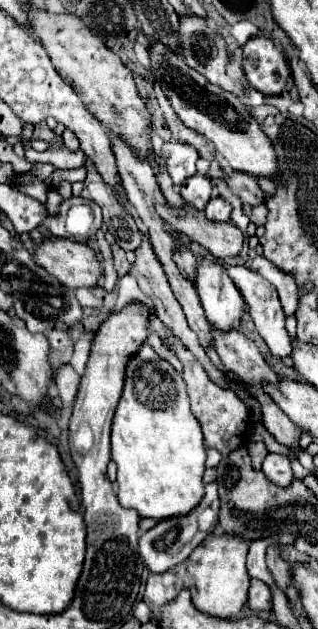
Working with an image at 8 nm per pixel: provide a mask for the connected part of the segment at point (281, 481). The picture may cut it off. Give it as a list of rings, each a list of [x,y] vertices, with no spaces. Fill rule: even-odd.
[[[268,453],[264,463],[262,463],[262,473],[276,485],[288,487],[292,481],[292,469],[290,469],[290,459],[286,455],[276,455]]]

